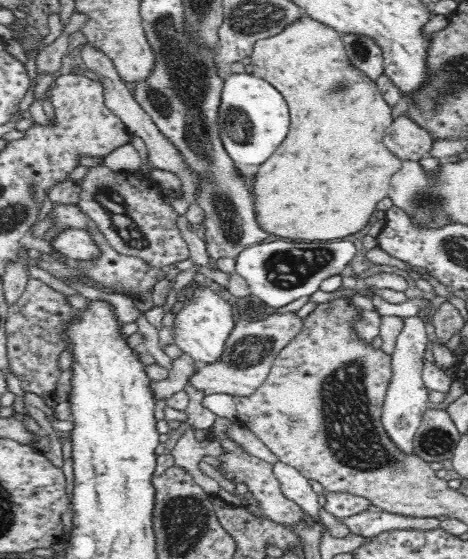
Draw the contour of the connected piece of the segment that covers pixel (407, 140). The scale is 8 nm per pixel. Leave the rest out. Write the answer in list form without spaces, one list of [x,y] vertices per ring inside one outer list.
[[[407,114],[394,119],[384,135],[384,143],[402,161],[420,161],[432,149],[433,137]]]

